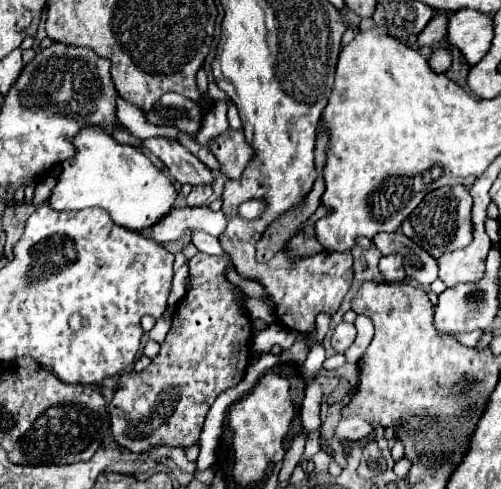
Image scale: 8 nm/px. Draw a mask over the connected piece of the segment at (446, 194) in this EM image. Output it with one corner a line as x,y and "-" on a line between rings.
464,185
454,187
440,187
436,191
430,191
424,201
420,203
420,209
412,211
404,223
402,233
412,239
416,245
420,245
426,253
430,253
434,259
438,259
444,253
450,253
454,249
466,247
472,241
472,195

